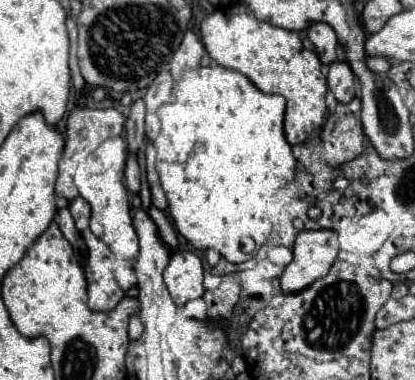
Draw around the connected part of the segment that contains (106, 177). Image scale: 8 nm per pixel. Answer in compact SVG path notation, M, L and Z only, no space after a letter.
M93 152L89 154L75 172L73 184L79 194L91 204L90 229L119 260L133 262L139 256L139 242L133 230L133 220L129 212L129 194L125 188L125 154L127 152Z

